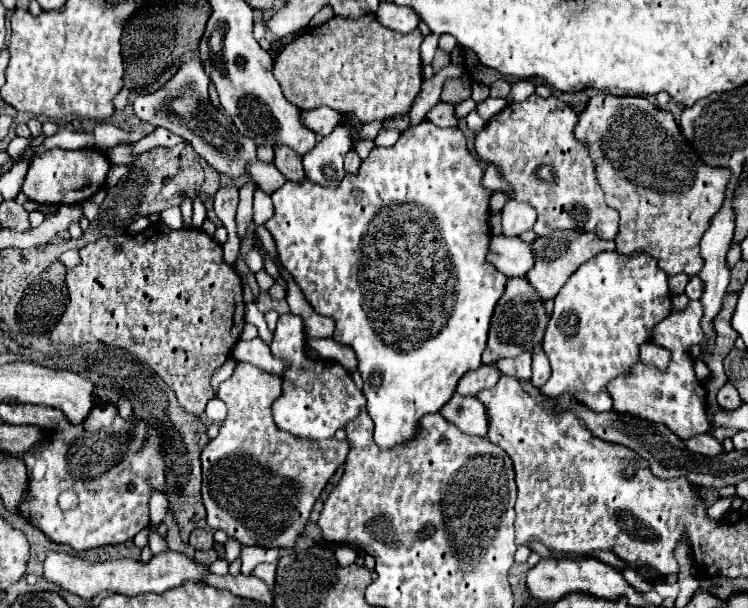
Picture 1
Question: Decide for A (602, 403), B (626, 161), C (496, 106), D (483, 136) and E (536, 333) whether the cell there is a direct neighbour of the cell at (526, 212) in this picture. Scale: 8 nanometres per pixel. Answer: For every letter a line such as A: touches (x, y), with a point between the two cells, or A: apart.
A: apart
B: apart
C: apart
D: touches (531, 206)
E: apart

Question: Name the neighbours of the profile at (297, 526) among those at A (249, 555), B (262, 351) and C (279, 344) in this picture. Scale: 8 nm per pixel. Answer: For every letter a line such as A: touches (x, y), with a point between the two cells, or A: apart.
A: touches (261, 546)
B: touches (257, 367)
C: touches (286, 430)

